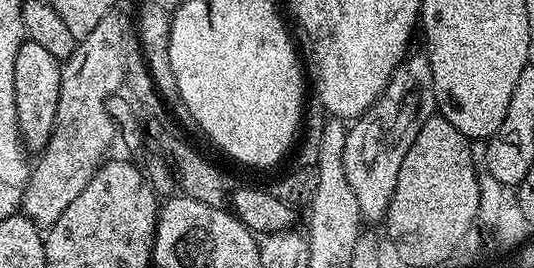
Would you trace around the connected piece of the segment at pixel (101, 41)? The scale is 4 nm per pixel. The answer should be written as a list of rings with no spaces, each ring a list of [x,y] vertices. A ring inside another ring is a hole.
[[[112,18],[103,19],[90,38],[75,46],[73,53],[61,64],[61,68],[60,101],[54,128],[50,140],[37,156],[38,163],[36,159],[33,164],[30,179],[22,188],[21,214],[33,219],[40,229],[49,229],[58,220],[60,213],[64,213],[64,209],[68,209],[68,205],[72,205],[72,201],[76,201],[76,197],[84,193],[88,181],[92,181],[98,168],[111,154],[109,151],[114,139],[116,143],[116,120],[110,116],[108,100],[123,90],[126,81],[126,61],[121,56],[121,27],[118,21]]]

